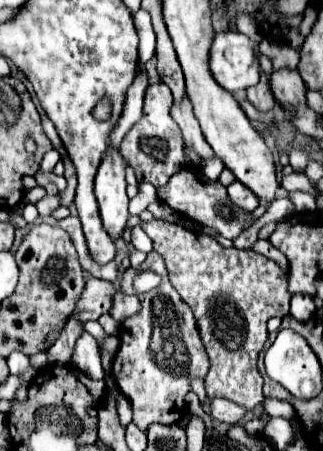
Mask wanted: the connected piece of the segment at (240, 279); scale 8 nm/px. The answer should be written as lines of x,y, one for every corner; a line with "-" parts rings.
153,220
143,224
143,230
153,240
153,248
165,258
169,280
179,296
191,306
201,340
211,360
211,370
205,378
207,398
227,398
247,410
253,410
257,404
263,402
263,376
257,370
257,356
267,340
267,320
271,316
287,316
289,314
289,274
277,262
257,254
253,250
237,250
235,247
219,246
213,238
203,232
189,232
179,224

